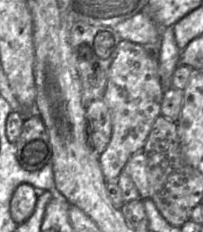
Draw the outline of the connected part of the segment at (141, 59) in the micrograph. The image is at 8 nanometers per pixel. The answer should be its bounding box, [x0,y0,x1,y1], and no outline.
[99,40,163,182]

